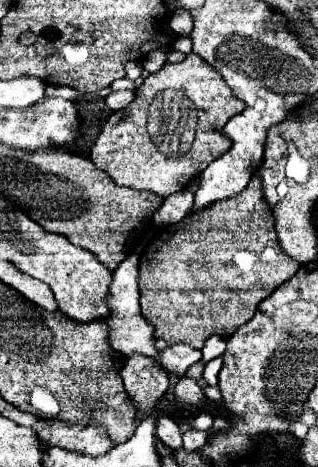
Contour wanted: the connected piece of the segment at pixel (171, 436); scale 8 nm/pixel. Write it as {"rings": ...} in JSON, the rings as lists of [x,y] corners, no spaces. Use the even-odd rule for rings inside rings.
{"rings":[[[164,413],[156,421],[156,437],[170,449],[180,449],[182,447],[180,427],[170,417],[166,417]]]}

